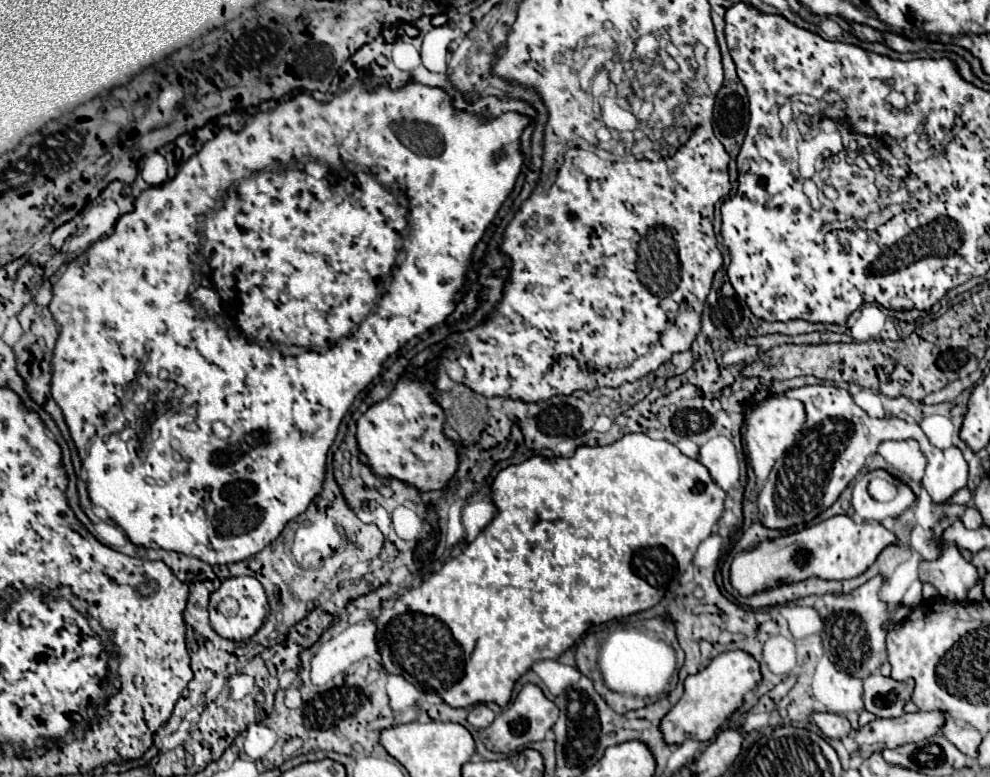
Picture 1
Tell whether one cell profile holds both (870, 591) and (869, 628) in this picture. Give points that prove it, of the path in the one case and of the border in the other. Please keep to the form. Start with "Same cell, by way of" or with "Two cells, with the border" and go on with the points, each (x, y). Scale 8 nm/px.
Same cell, by way of (872, 610)

